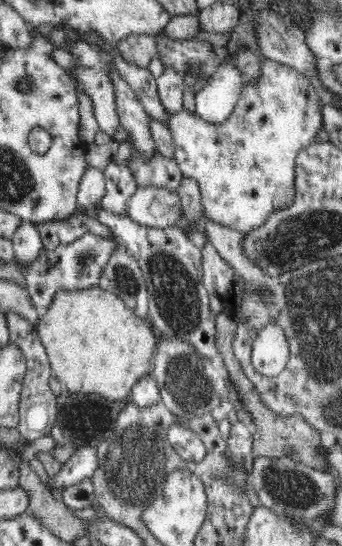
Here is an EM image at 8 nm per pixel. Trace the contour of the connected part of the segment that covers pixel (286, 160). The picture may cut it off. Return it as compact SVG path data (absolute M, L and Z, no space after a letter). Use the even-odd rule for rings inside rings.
M263 58L262 67L259 70L259 79L255 83L243 85L243 89L232 114L222 124L212 124L208 121L192 114L186 108L182 108L180 112L173 113L167 122L168 128L171 130L175 142L174 160L178 164L183 177L194 178L200 187L202 194L202 215L209 223L220 224L225 228L232 228L236 232L243 235L250 234L262 228L267 223L268 216L274 215L275 212L286 210L292 206L292 202L296 198L296 166L295 160L298 152L302 148L306 148L315 140L318 131L323 127L323 100L319 97L319 93L312 86L312 82L308 80L301 72L291 66L280 64L279 62Z

